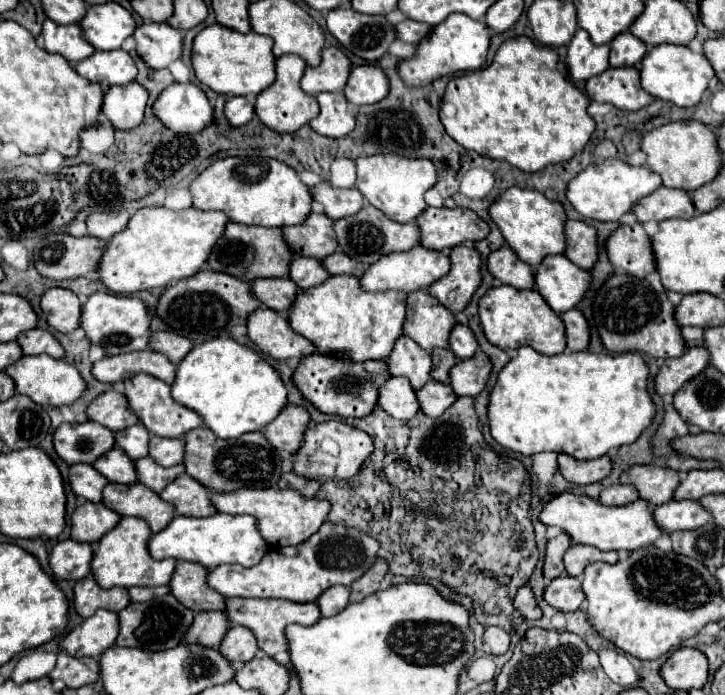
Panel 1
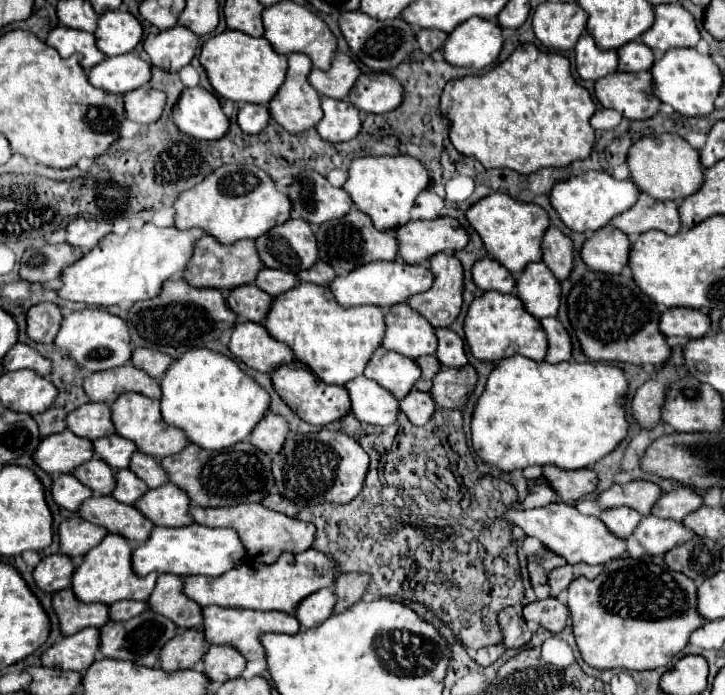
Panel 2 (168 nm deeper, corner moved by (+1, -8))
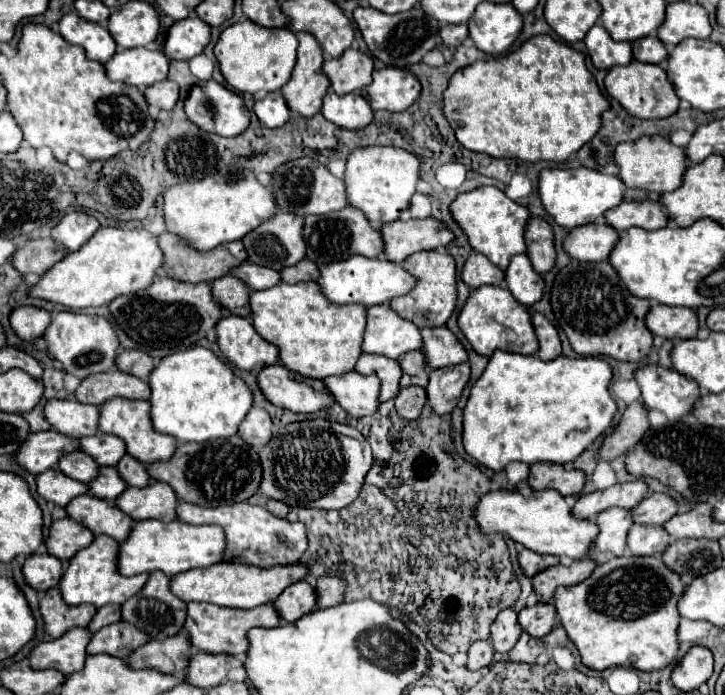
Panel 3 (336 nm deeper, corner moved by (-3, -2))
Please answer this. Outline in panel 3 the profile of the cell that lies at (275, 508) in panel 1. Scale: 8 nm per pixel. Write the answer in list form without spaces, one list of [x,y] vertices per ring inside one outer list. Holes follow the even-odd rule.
[[[188,502],[178,504],[178,520],[188,524],[218,524],[226,530],[226,554],[224,562],[242,562],[242,564],[254,564],[260,568],[268,568],[274,564],[290,564],[298,562],[300,556],[308,548],[306,538],[306,526],[302,522],[290,522],[282,520],[274,514],[270,514],[262,506],[252,506],[248,502],[238,504],[226,504],[218,508],[202,508]]]

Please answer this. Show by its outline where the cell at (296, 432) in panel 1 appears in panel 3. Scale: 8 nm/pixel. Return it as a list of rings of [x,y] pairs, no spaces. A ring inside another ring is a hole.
[[[252,408],[244,418],[244,422],[240,424],[240,432],[242,432],[242,438],[250,446],[254,446],[254,450],[260,450],[262,446],[266,446],[266,442],[270,442],[270,436],[272,436],[270,414],[262,408]]]

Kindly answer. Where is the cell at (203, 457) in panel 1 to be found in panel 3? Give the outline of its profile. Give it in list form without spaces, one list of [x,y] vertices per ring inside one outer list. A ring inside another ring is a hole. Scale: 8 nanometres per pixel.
[[[240,436],[218,438],[200,444],[180,444],[170,460],[154,462],[148,468],[154,480],[166,482],[174,488],[178,500],[192,502],[198,506],[222,506],[244,502],[258,492],[258,484],[262,482],[262,462],[258,458],[258,452]]]

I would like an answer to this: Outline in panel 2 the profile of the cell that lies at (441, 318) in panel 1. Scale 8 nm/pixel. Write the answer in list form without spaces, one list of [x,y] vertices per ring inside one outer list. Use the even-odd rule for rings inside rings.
[[[406,302],[394,304],[384,316],[386,332],[382,338],[382,348],[398,352],[406,358],[418,358],[424,354],[434,354],[436,340],[434,330],[426,324],[424,316],[418,316]]]

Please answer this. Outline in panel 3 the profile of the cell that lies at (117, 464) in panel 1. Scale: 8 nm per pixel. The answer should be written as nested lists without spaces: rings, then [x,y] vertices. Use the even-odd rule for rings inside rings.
[[[72,452],[72,454],[66,454],[62,460],[60,460],[60,466],[58,466],[66,476],[74,478],[74,480],[80,480],[80,482],[92,482],[96,476],[98,476],[98,470],[100,466],[94,464],[94,460],[90,460],[88,454],[82,454],[82,452]]]

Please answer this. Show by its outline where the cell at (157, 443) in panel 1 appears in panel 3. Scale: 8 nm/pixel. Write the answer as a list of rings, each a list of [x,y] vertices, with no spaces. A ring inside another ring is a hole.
[[[128,454],[116,464],[120,476],[128,482],[128,486],[146,486],[150,484],[150,474],[148,474],[148,466],[142,462],[136,462],[136,458],[128,458]]]

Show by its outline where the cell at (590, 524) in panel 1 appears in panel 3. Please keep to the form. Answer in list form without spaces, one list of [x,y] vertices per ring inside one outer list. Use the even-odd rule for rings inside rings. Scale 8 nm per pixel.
[[[492,490],[478,502],[476,522],[484,534],[508,534],[514,542],[520,542],[538,554],[568,556],[574,560],[586,558],[586,550],[590,550],[594,536],[598,536],[596,522],[576,518],[558,490],[532,492],[530,498],[524,498],[518,490]]]

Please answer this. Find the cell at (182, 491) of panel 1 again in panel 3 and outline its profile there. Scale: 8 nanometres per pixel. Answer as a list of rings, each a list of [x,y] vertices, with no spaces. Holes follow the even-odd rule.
[[[150,482],[146,488],[126,488],[114,504],[132,516],[136,522],[138,520],[148,520],[156,518],[162,522],[172,522],[176,520],[176,506],[178,498],[170,486],[164,482]]]

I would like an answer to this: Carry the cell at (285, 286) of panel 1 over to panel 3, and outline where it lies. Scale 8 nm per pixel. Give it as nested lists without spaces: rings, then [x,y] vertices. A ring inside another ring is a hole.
[[[228,274],[214,280],[212,294],[230,314],[250,318],[250,288],[240,278]]]

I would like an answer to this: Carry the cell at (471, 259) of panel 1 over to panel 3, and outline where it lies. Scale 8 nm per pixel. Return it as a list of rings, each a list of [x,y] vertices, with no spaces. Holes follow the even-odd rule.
[[[424,250],[412,254],[412,258],[404,260],[404,266],[410,274],[418,278],[414,290],[404,296],[398,296],[390,302],[392,310],[396,310],[402,318],[414,322],[416,326],[444,326],[456,308],[456,262],[448,252]]]

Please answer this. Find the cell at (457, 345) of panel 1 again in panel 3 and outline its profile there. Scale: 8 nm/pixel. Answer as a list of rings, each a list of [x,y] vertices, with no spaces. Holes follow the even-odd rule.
[[[446,326],[440,328],[422,328],[424,338],[424,356],[430,368],[456,366],[468,360],[468,354],[462,342]]]

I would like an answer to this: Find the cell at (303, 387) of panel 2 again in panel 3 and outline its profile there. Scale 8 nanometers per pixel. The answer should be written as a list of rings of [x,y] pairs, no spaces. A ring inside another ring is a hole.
[[[282,364],[266,366],[258,374],[258,386],[272,404],[292,412],[320,412],[336,404],[322,382],[312,386],[308,380],[296,380],[296,374]]]

